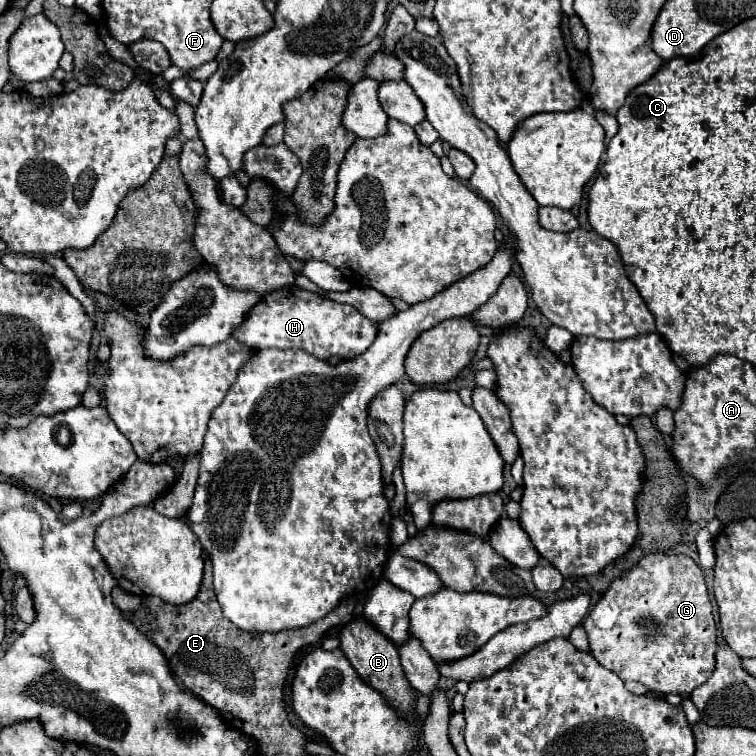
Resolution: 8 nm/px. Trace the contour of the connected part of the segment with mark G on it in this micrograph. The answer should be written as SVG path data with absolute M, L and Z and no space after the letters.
M645 555L625 577L611 583L609 591L585 617L583 629L589 635L593 657L603 667L621 679L643 683L651 693L675 693L689 697L695 687L703 685L713 675L711 671L715 669L717 627L711 613L711 601L701 567L687 555Z

